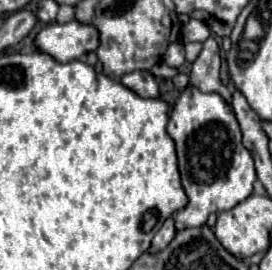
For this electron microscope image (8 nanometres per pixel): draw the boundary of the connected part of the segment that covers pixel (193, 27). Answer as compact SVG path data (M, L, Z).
M190 20L182 26L182 42L204 42L210 36L210 30L200 20Z

